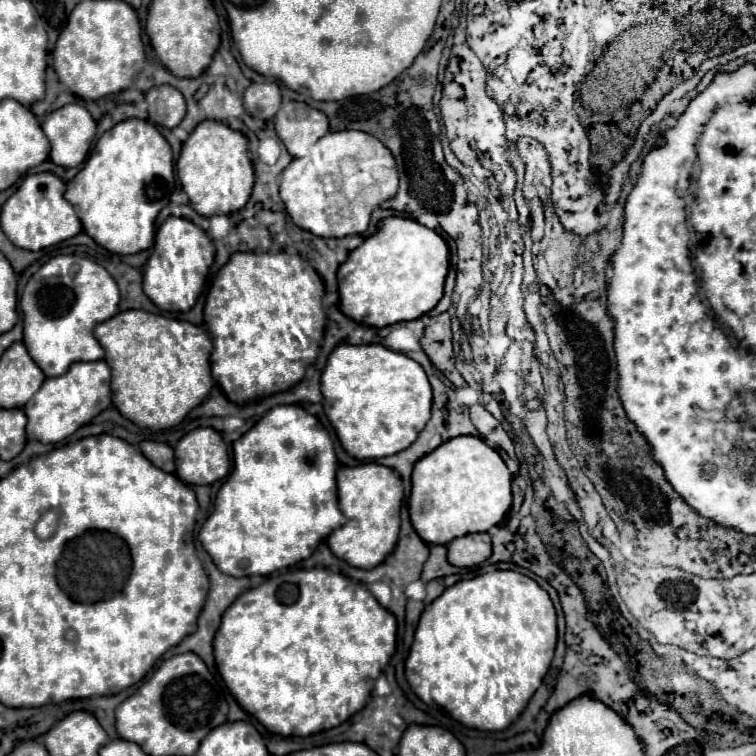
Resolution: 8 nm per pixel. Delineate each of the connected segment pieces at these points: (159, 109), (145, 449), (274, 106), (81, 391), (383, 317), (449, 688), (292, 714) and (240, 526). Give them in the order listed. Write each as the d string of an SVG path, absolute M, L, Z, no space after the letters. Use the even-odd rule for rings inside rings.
M155 86L145 94L149 104L149 122L165 128L175 128L185 118L185 98L173 86Z
M145 440L139 444L139 448L145 454L145 458L149 458L157 468L161 468L165 472L175 472L175 458L173 458L171 446L163 444L163 442Z
M263 82L263 84L251 84L245 90L245 98L243 98L243 106L245 112L255 116L255 118L263 118L269 120L277 114L279 106L281 106L281 90L275 82Z
M105 360L97 362L75 362L67 374L54 378L47 378L41 390L25 404L27 425L25 432L28 441L39 441L43 444L61 442L63 438L71 436L91 418L101 414L105 408L111 406L111 370Z
M385 218L377 234L353 250L337 272L341 312L357 324L373 328L417 320L441 300L447 270L449 250L437 232L411 218Z
M495 570L457 582L423 610L409 658L405 660L405 678L425 704L439 706L463 726L499 732L519 718L529 698L541 686L549 672L555 644L557 615L549 594L529 576L513 570Z
M311 568L311 570L287 570L287 572L277 572L271 574L263 584L259 584L257 588L247 590L243 596L239 596L221 616L221 626L215 634L213 640L213 648L215 648L215 664L217 670L223 678L223 682L227 684L229 692L233 694L233 698L237 700L237 704L249 712L251 716L255 716L269 732L273 734L281 734L281 736L311 736L323 730L331 730L339 724L343 724L345 720L349 720L355 712L359 712L367 698L371 696L373 684L377 680L377 676L381 674L381 670L385 668L385 664L389 662L391 654L395 652L395 616L385 610L369 592L369 588L361 582L355 580L347 580L341 574L335 574L327 568Z
M295 404L293 406L275 406L245 436L241 436L233 444L233 472L229 474L227 482L217 492L215 510L207 518L207 522L203 524L201 532L199 532L199 542L203 544L203 548L207 550L207 554L213 558L213 562L217 564L217 568L221 572L234 577L269 576L271 572L282 570L287 568L287 566L293 566L293 564L297 564L301 560L307 560L315 552L315 548L319 546L319 542L323 542L335 528L339 528L339 526L343 526L347 522L345 514L341 514L339 504L337 504L335 472L337 472L337 456L335 456L335 450L333 450L333 442L331 442L327 430L321 426L321 422L315 416L311 416L307 410L303 410L301 406L295 406Z

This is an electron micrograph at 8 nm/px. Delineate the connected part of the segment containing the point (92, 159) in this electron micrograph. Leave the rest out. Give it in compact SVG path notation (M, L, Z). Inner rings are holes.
M137 118L123 120L107 130L79 174L67 182L65 198L77 210L83 230L113 254L137 254L151 248L155 218L169 204L175 188L173 154L159 130Z

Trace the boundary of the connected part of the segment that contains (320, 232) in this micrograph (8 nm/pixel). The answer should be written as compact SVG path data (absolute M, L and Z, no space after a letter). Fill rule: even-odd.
M359 130L327 132L311 152L283 170L279 194L295 226L321 238L345 238L369 228L371 212L393 198L399 188L397 162L375 136Z

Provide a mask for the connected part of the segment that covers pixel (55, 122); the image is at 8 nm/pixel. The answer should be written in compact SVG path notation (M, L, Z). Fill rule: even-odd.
M67 104L43 118L43 132L51 142L51 162L57 166L79 166L91 148L95 120L79 104Z

